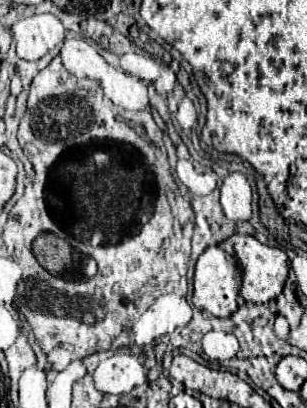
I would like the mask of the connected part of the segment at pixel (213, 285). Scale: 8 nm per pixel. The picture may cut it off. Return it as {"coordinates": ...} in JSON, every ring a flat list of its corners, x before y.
{"coordinates":[[220,246,206,248,202,256,196,262,196,274,194,274,194,296,192,302,198,310,216,316,216,318,228,318,238,310,238,296,240,296,240,284,242,274,238,270,238,264,230,254,226,254]]}

